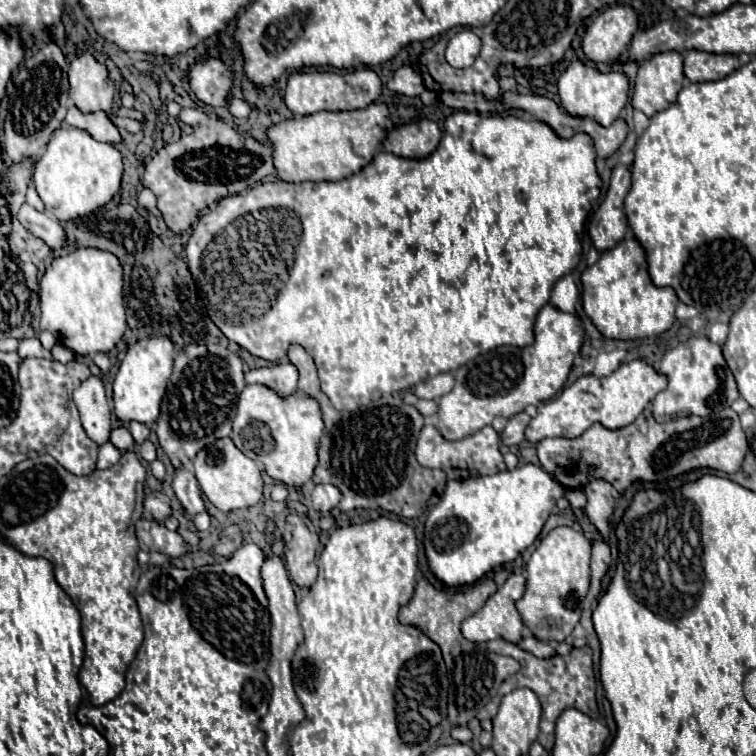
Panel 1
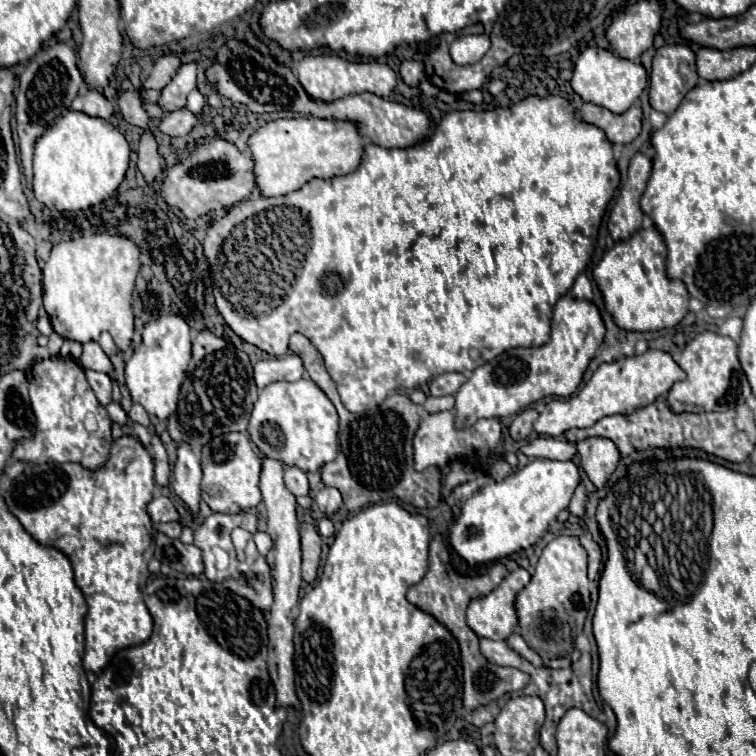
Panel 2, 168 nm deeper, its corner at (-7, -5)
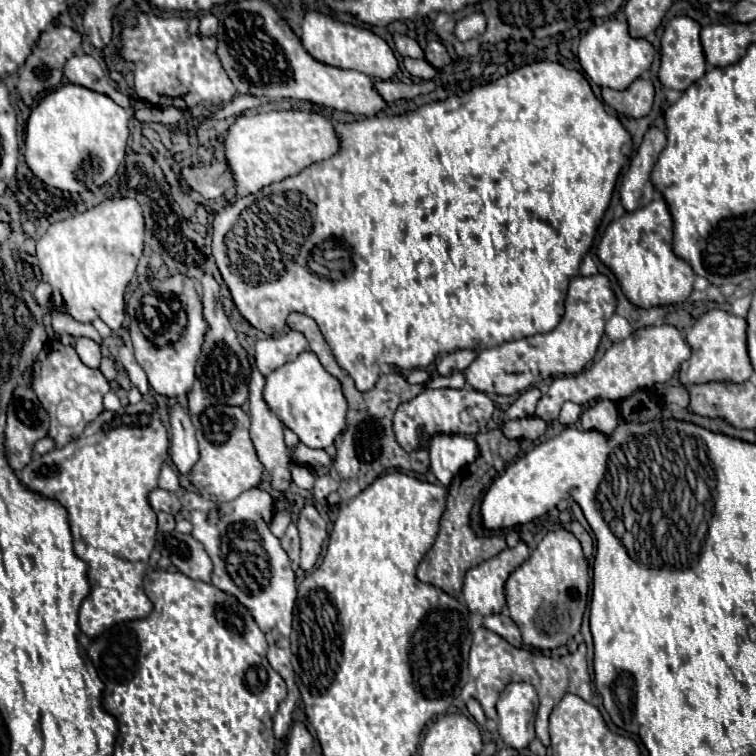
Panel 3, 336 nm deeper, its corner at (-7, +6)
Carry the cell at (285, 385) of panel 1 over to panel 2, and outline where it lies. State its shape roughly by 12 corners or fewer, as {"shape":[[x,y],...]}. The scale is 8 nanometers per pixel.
{"shape":[[297,354],[253,364],[257,388],[305,374]]}

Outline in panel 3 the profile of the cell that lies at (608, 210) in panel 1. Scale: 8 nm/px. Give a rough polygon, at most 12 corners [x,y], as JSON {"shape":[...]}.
{"shape":[[657,127],[643,137],[619,197],[627,213],[653,201],[649,173],[663,147]]}

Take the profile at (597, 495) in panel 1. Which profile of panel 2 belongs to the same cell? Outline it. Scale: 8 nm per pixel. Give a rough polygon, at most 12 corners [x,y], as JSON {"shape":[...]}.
{"shape":[[605,436],[581,440],[577,450],[589,480],[603,488],[621,460]]}

